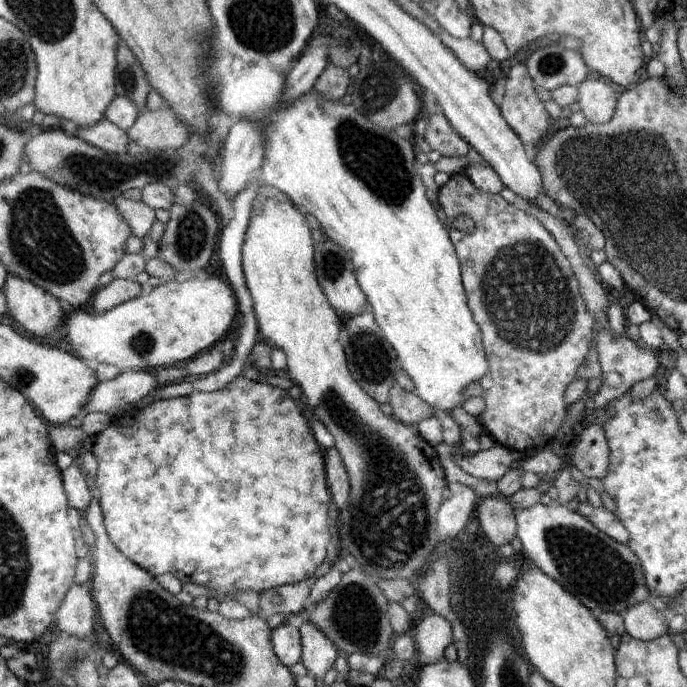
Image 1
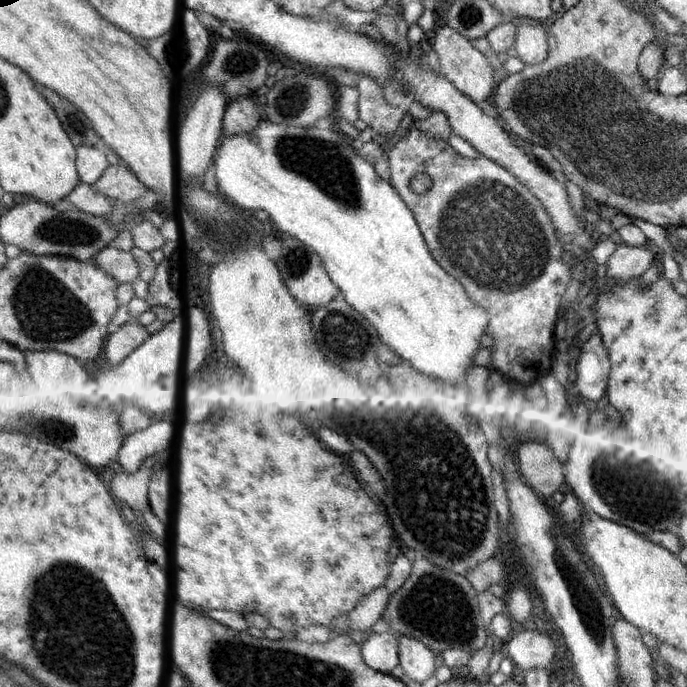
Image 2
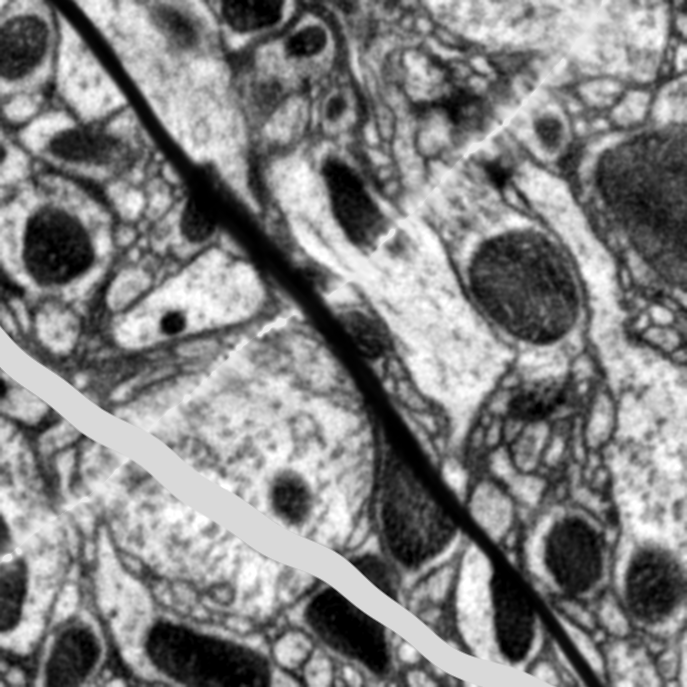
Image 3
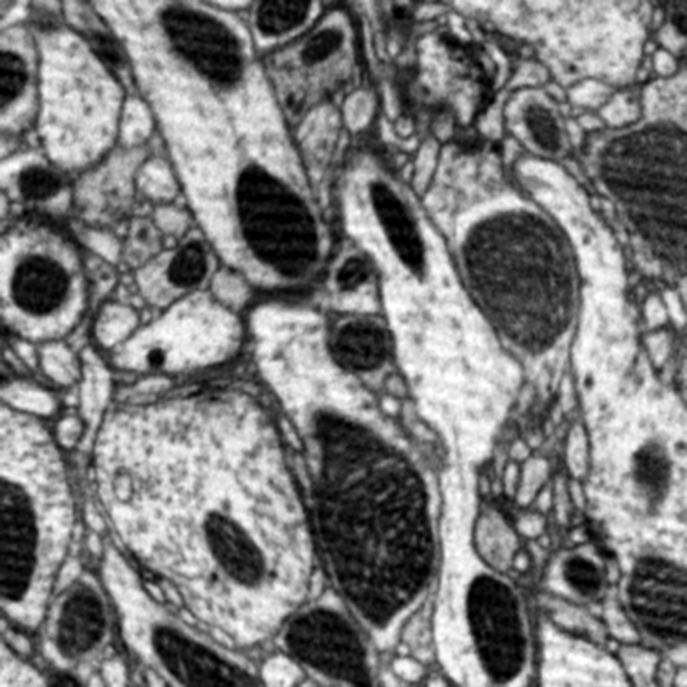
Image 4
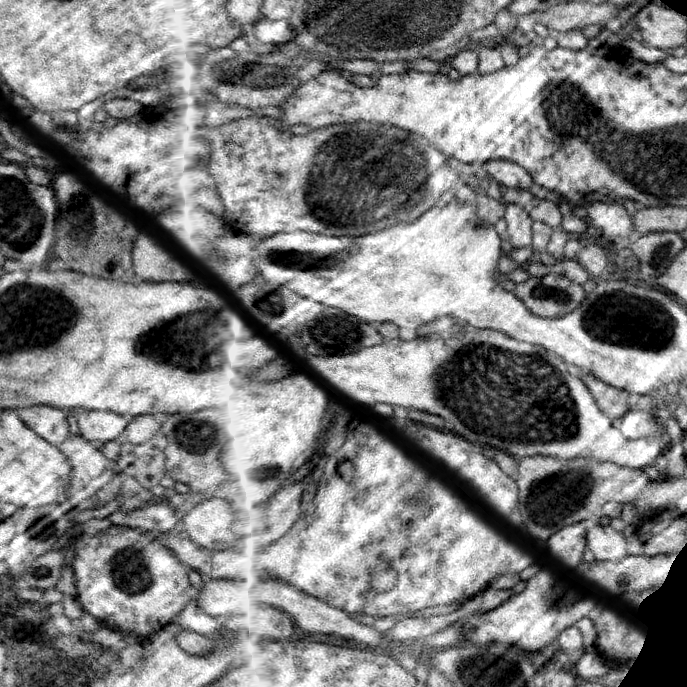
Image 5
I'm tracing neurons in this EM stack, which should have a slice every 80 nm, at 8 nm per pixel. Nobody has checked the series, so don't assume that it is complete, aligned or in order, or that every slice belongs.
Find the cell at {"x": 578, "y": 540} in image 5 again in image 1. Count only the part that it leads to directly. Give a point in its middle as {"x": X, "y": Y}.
{"x": 286, "y": 640}

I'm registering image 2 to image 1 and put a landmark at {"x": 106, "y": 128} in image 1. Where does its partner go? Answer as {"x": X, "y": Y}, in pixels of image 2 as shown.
{"x": 77, "y": 187}

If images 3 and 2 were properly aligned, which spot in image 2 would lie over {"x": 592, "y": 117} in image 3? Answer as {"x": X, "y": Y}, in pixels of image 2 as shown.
{"x": 508, "y": 60}

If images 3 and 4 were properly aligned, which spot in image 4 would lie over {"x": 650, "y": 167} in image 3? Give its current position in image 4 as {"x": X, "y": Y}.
{"x": 641, "y": 156}

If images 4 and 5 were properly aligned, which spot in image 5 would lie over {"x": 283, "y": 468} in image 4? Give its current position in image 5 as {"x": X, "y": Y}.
{"x": 420, "y": 430}

